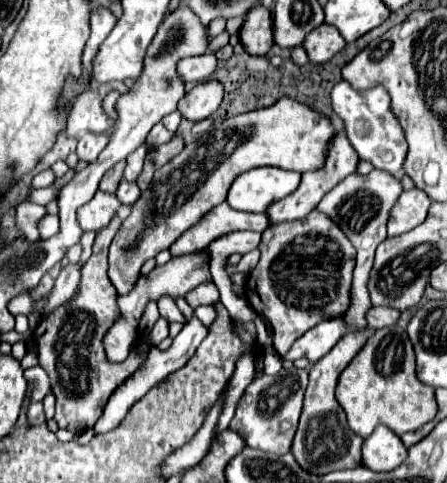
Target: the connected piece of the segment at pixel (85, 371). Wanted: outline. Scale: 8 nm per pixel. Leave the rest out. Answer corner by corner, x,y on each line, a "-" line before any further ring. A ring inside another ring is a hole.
115,216
107,228
103,228
93,244
93,254
87,260
81,276
81,284
77,294
69,304
59,306
49,316
45,316
35,328
35,344
39,352
39,364
47,370
51,378
51,388
57,398
55,406
55,422
79,422
83,430
91,428
103,412
109,396
123,384
129,376
133,376
143,362
147,360
147,352
139,352
137,342
131,344
129,356
123,362
111,362
105,354
103,338
109,328
121,318
117,308
117,292
107,276
107,250
121,226
121,218

